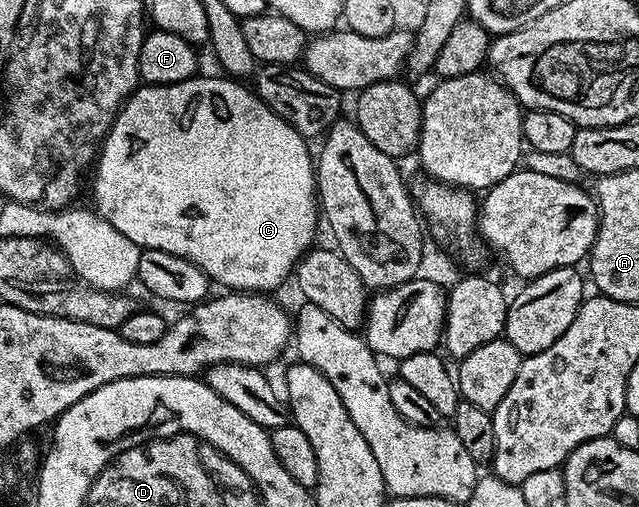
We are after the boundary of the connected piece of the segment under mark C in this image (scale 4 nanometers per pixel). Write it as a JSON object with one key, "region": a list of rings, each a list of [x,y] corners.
{"region":[[[198,74],[192,80],[174,84],[145,84],[138,87],[122,104],[99,149],[95,171],[91,176],[94,200],[92,203],[95,205],[95,211],[107,218],[107,222],[111,222],[111,226],[119,230],[119,234],[127,234],[127,238],[131,238],[131,242],[135,242],[138,249],[154,248],[167,250],[167,254],[179,254],[179,258],[187,258],[195,262],[195,266],[202,268],[209,275],[210,281],[217,283],[218,280],[223,286],[222,289],[262,293],[273,290],[269,288],[279,287],[287,278],[289,280],[297,262],[314,247],[317,220],[319,224],[315,156],[314,153],[309,153],[309,148],[305,145],[308,144],[306,137],[300,136],[291,125],[283,122],[283,118],[279,118],[275,110],[271,110],[258,98],[252,87],[244,88],[241,85],[244,83],[236,79],[217,76]]]}

